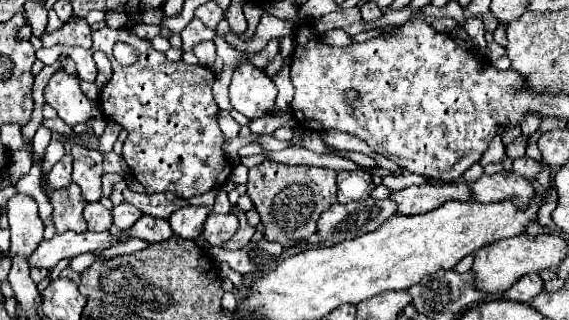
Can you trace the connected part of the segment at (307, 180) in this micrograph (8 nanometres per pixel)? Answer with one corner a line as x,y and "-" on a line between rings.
263,161
249,169
247,193
261,215
265,235
269,241
281,243
285,249
293,247
295,239
313,235
317,231
317,219
321,211
329,209
337,201
337,171
307,167
307,165
283,165
275,161

